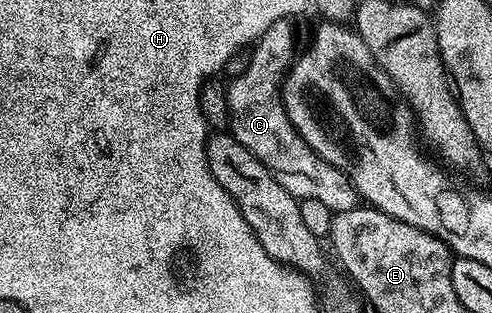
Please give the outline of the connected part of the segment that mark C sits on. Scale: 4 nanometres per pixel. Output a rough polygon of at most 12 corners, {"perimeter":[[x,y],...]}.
{"perimeter":[[288,20],[263,31],[228,82],[233,138],[293,197],[331,212],[356,189],[301,138],[281,102]]}

